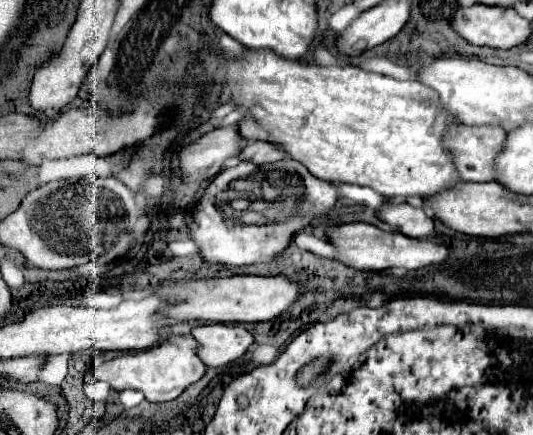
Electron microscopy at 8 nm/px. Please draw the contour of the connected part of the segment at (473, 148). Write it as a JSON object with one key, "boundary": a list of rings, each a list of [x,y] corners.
{"boundary":[[[453,123],[447,129],[445,135],[445,147],[453,153],[453,161],[457,165],[457,171],[463,181],[475,181],[475,183],[485,183],[485,181],[495,181],[497,171],[495,171],[495,159],[499,151],[503,151],[503,139],[505,131],[501,127],[469,127],[463,123]]]}

